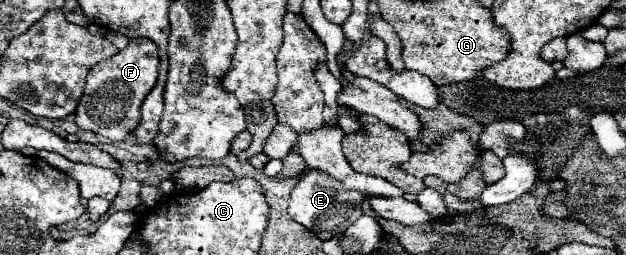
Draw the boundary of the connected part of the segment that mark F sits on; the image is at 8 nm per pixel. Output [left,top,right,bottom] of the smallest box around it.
[74,38,158,142]

